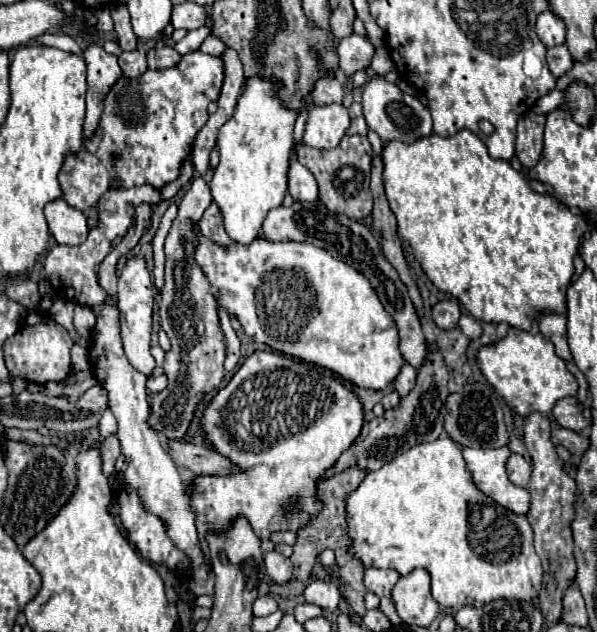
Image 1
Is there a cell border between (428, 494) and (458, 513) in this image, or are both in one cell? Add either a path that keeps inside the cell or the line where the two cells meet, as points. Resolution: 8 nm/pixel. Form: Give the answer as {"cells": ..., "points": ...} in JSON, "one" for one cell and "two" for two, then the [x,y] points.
{"cells":"one","points":[[430,494]]}

